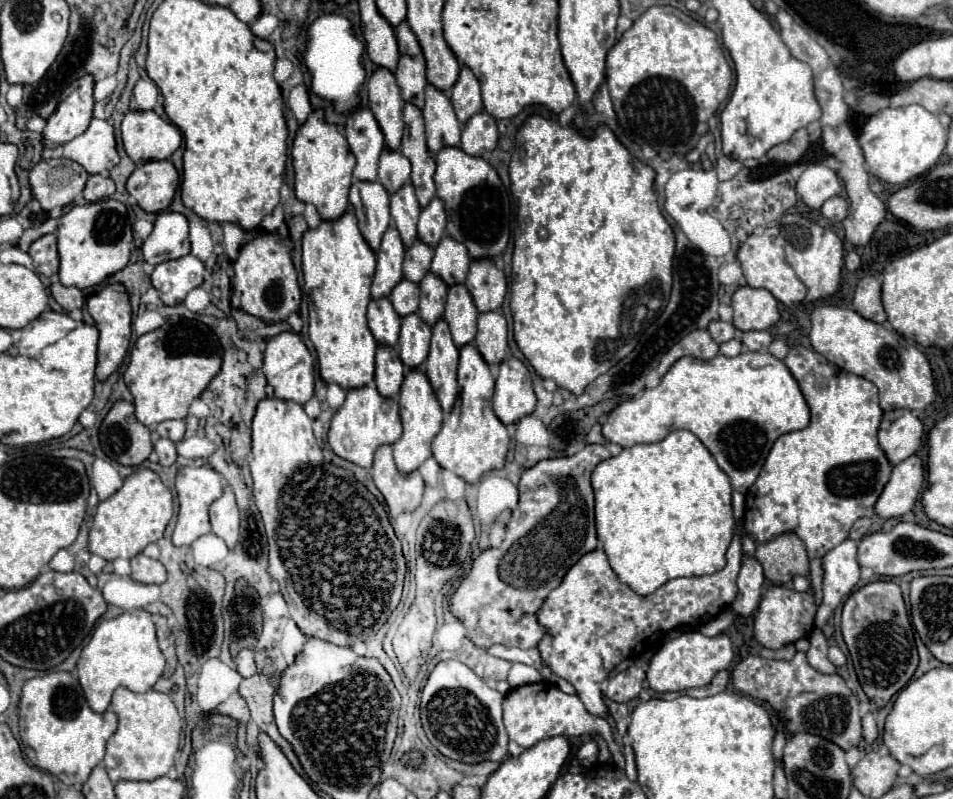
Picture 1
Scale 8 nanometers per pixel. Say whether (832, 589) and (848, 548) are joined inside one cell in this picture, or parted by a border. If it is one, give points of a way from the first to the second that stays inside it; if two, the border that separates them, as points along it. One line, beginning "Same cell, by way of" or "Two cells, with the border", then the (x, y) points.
Same cell, by way of (832, 568)

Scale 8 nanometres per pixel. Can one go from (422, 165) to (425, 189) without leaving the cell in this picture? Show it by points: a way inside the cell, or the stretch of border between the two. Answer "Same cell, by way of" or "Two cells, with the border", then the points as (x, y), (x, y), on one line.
Same cell, by way of (427, 171), (431, 191)

